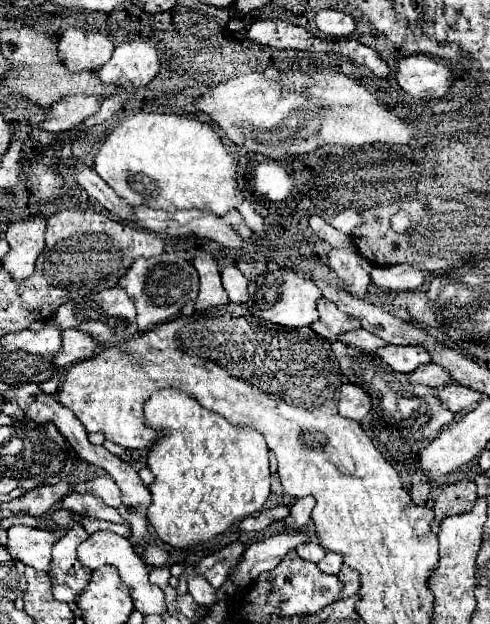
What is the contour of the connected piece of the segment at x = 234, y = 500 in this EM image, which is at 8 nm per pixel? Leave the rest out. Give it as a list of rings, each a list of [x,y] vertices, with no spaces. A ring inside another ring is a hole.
[[[181,389],[155,391],[143,407],[145,425],[155,431],[155,441],[147,455],[147,467],[155,475],[149,485],[153,503],[147,511],[147,519],[153,525],[157,537],[175,549],[193,549],[195,545],[213,539],[227,531],[233,523],[261,511],[269,497],[269,459],[267,443],[255,429],[239,429],[231,425],[219,413],[213,413],[191,395]]]

